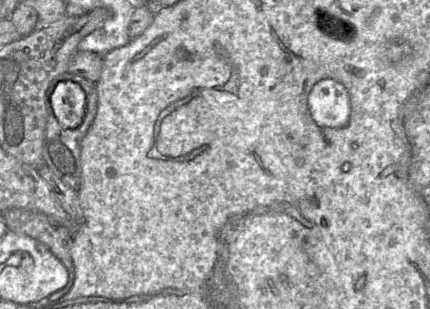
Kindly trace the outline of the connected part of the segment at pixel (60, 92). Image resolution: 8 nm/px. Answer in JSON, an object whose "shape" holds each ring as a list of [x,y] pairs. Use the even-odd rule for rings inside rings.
{"shape":[[[60,81],[54,88],[49,102],[59,124],[74,129],[80,126],[86,111],[86,94],[73,81]]]}

